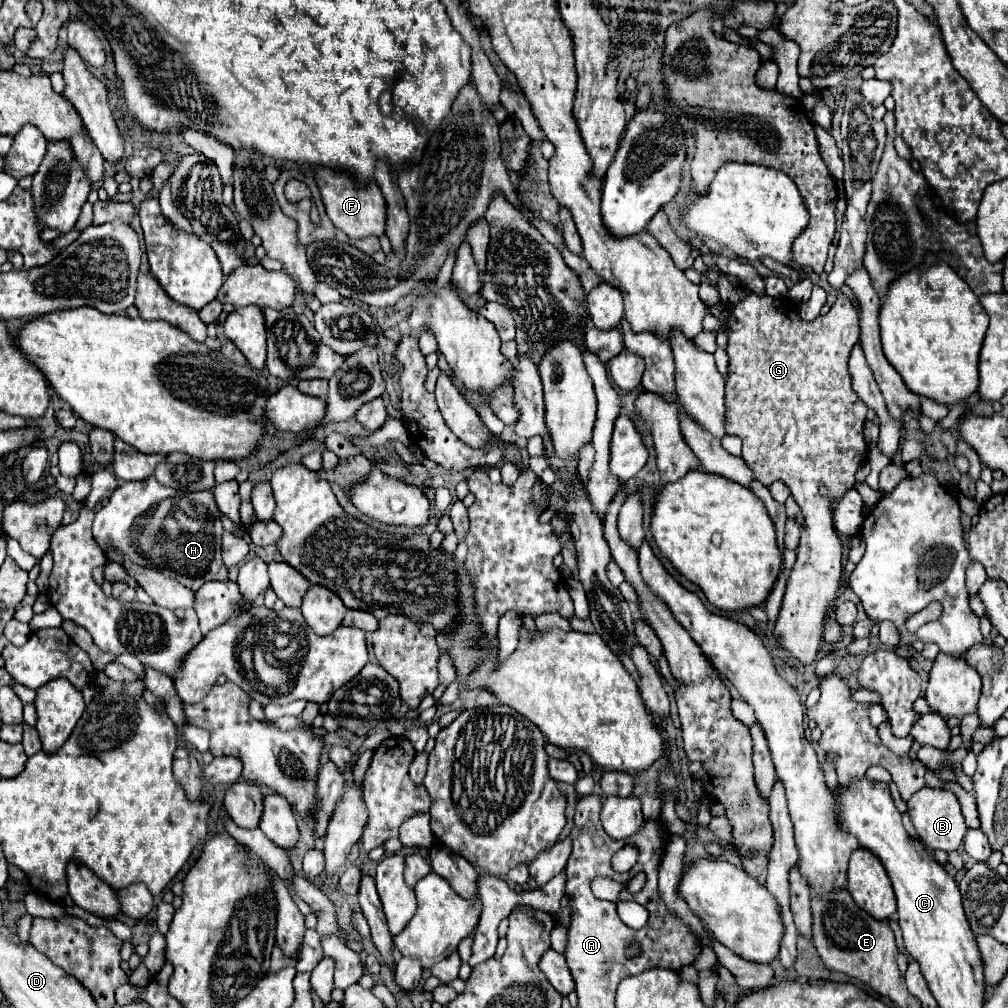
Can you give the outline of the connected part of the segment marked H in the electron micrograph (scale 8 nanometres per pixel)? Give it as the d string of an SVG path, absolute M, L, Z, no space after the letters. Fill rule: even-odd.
M154 476L142 482L124 482L122 486L118 486L108 504L102 506L102 510L96 514L92 526L94 538L104 544L104 548L106 542L112 542L112 548L108 550L110 560L120 562L122 556L128 556L132 562L142 566L164 564L150 568L168 572L194 592L208 580L228 580L228 568L224 566L220 554L222 532L224 528L220 522L220 510L214 502L212 490L174 490L162 486ZM170 510L174 512L170 514Z

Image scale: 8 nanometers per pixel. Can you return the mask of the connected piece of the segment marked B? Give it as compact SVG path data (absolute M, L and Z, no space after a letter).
M922 788L922 790L918 790L908 800L908 816L910 816L916 832L922 836L922 842L928 848L944 850L944 852L952 852L952 850L960 848L964 834L966 834L966 824L964 824L962 812L960 812L960 802L950 790L946 790L946 788Z

